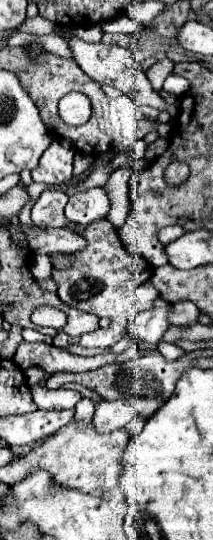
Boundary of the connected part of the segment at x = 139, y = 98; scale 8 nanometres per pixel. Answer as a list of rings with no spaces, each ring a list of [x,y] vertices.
[[[80,38],[76,40],[70,40],[70,48],[74,52],[74,58],[76,58],[76,64],[92,78],[96,80],[98,84],[110,84],[114,88],[118,88],[120,92],[128,94],[136,104],[148,104],[148,106],[154,106],[156,110],[168,110],[172,116],[178,112],[178,104],[166,104],[158,92],[150,86],[150,80],[146,78],[142,66],[136,62],[136,58],[132,56],[132,52],[128,48],[120,48],[120,46],[108,46],[104,42],[100,44],[88,44]]]

